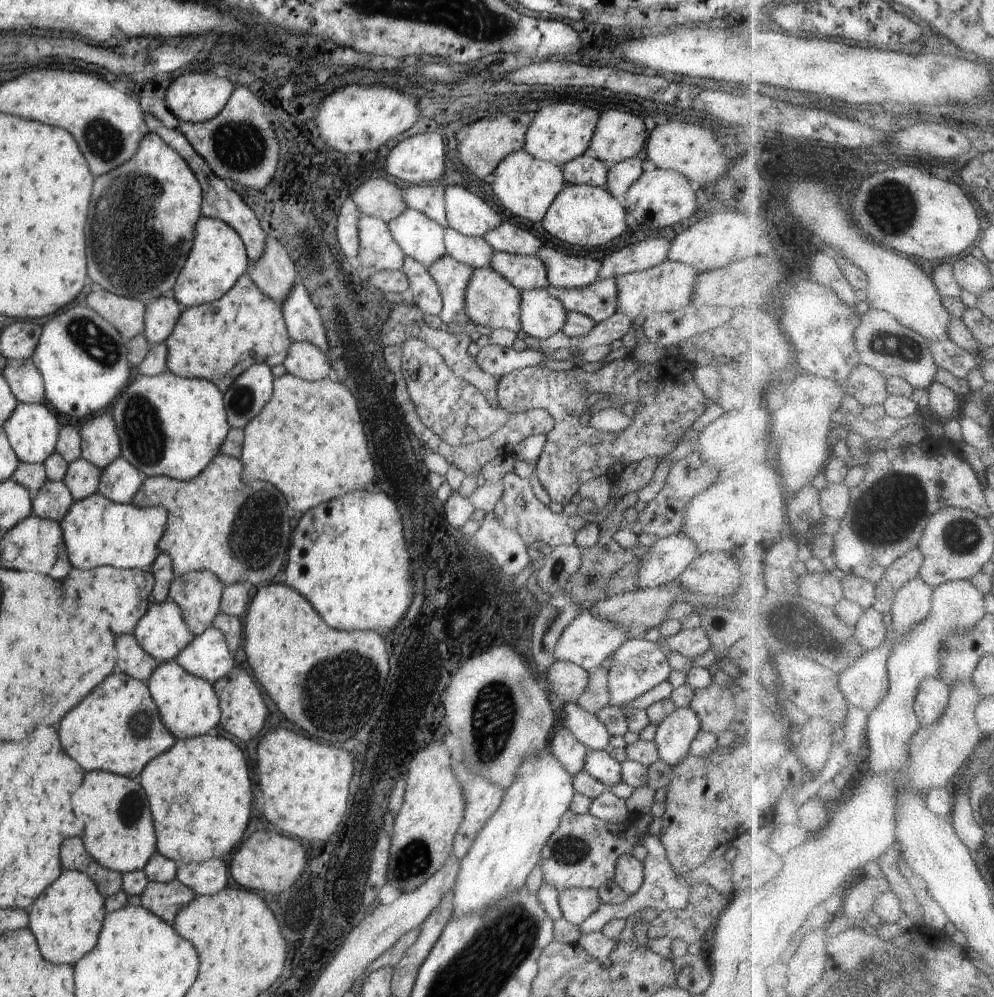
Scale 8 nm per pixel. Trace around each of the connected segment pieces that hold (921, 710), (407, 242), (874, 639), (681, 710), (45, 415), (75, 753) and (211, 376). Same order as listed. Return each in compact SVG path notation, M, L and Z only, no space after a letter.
M942 678L924 680L916 698L916 712L921 726L938 722L948 710L952 702L952 687Z
M406 208L388 223L388 230L402 252L427 269L446 256L444 228L423 212Z
M875 606L868 609L856 626L856 638L865 651L878 649L888 638L888 624L884 620L886 616Z
M677 707L657 724L654 742L660 760L672 766L690 755L690 744L701 730L701 722L690 707Z
M18 402L2 428L20 462L44 464L55 451L61 425L43 403Z
M110 674L104 684L96 686L58 728L60 742L70 758L84 770L106 770L122 776L140 776L144 766L166 752L176 737L162 724L149 685L124 674Z
M244 273L218 300L186 307L180 313L172 334L164 342L167 346L166 366L176 376L212 381L224 393L236 376L252 364L282 365L292 342L280 305L266 296L248 273Z

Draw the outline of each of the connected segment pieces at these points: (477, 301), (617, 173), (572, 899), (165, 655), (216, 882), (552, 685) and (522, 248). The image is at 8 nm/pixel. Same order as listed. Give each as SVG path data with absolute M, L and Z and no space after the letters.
M490 266L474 269L470 280L468 280L468 288L464 290L466 316L476 325L476 328L485 332L507 328L517 333L521 329L519 319L520 302L521 290L512 286L506 278Z
M632 157L608 167L606 188L612 196L622 200L628 188L643 173L642 161L639 157Z
M568 888L558 895L558 902L563 912L563 917L578 926L591 914L594 914L602 903L597 889Z
M172 600L149 604L132 634L140 648L161 663L176 658L195 638Z
M214 858L198 864L178 862L178 879L184 886L191 888L196 895L212 895L226 888L228 870L222 859Z
M556 661L546 674L548 698L555 706L576 703L588 686L588 671L569 662Z
M503 221L498 228L486 232L482 236L495 251L511 255L534 255L542 248L542 240L539 240L522 228L516 227L509 221Z

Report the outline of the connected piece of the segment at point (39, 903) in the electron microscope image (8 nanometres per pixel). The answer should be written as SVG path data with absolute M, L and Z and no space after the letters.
M66 870L58 876L28 908L28 929L34 934L40 954L54 964L76 964L96 948L101 925L107 910L105 898L98 892L96 885L80 871Z

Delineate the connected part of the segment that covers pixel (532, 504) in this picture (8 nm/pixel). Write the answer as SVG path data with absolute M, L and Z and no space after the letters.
M506 473L502 478L502 496L500 502L494 506L492 514L498 518L498 522L508 528L516 530L522 540L528 544L542 541L552 548L558 545L574 545L574 536L588 524L588 519L580 518L578 515L566 516L562 513L553 513L549 506L545 506L532 491L530 480L520 478L516 474Z

